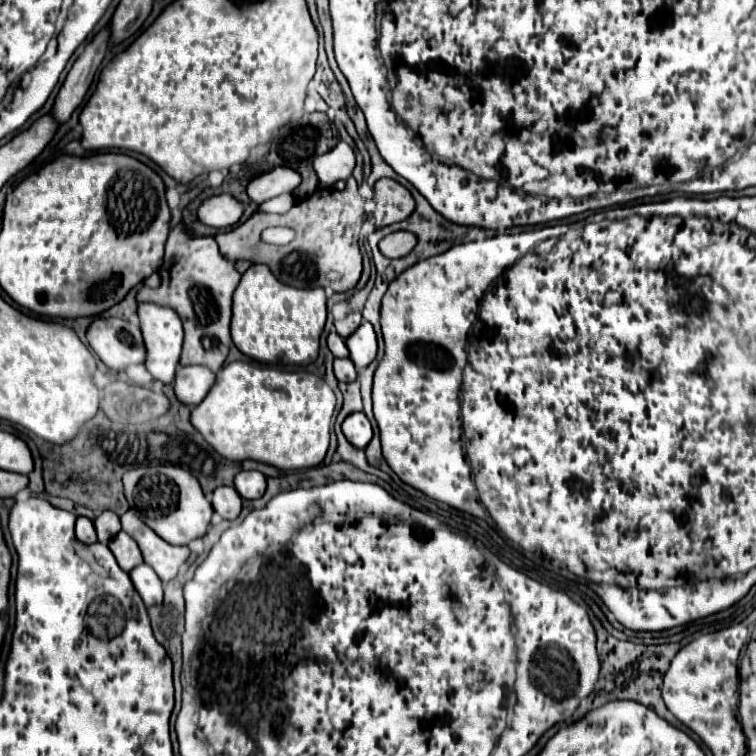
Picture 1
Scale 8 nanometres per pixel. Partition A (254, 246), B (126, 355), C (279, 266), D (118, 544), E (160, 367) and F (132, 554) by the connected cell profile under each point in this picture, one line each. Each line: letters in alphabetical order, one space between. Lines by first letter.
A C
B
D F
E

